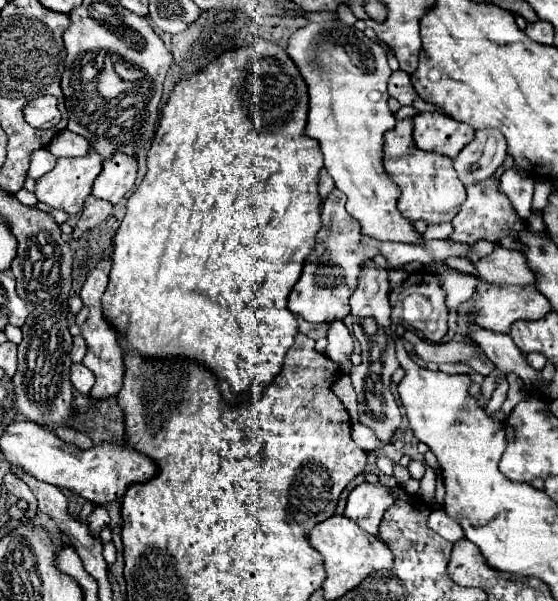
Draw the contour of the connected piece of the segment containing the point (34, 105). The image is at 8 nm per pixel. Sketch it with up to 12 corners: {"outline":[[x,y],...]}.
{"outline":[[41,96],[23,108],[37,130],[57,126],[61,112],[57,98]]}

